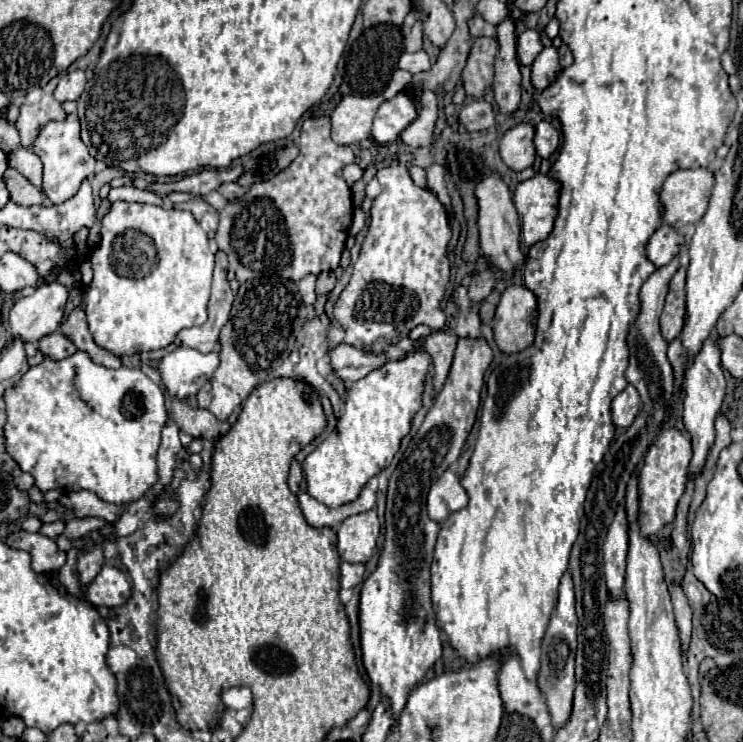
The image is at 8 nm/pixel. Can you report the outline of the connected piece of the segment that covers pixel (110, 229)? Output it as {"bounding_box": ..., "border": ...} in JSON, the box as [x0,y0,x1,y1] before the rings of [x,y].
{"bounding_box":[86,202,214,356],"border":[[[114,202],[112,210],[104,216],[102,220],[102,232],[100,232],[100,244],[96,246],[96,250],[92,252],[92,268],[94,268],[94,280],[88,286],[88,294],[86,294],[86,316],[88,316],[88,326],[90,332],[96,340],[98,346],[110,350],[112,354],[120,356],[120,354],[138,354],[138,352],[150,352],[150,350],[160,350],[166,348],[168,344],[174,342],[176,334],[184,328],[192,328],[192,326],[202,326],[206,322],[206,304],[211,294],[212,270],[214,270],[214,254],[210,252],[208,246],[208,236],[206,232],[200,228],[200,224],[194,220],[194,216],[186,210],[164,210],[160,206],[152,206],[152,204],[136,204],[136,202]]]}

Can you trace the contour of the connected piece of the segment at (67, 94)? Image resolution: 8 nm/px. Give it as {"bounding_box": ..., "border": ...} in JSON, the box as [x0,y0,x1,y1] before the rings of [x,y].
{"bounding_box":[54,70,86,102],"border":[[[70,70],[60,78],[60,82],[58,82],[56,90],[54,90],[54,98],[58,102],[78,100],[80,94],[84,92],[84,86],[86,86],[84,70]]]}

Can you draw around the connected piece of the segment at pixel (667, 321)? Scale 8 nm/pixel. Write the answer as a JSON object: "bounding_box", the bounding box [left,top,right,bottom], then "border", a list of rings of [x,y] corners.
{"bounding_box":[660,266,686,342],"border":[[[680,266],[672,278],[672,290],[666,296],[664,312],[660,318],[662,336],[672,342],[682,334],[686,320],[686,266]]]}

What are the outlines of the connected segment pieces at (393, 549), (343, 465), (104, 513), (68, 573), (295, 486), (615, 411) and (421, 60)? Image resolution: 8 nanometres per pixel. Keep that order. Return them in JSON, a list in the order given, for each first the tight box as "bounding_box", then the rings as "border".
[{"bounding_box":[360,338,492,718],"border":[[[458,338],[454,364],[432,410],[412,438],[406,454],[390,476],[386,502],[386,542],[376,572],[368,576],[360,594],[362,660],[370,680],[390,698],[394,718],[400,716],[410,690],[426,670],[442,656],[440,628],[430,598],[430,564],[440,524],[426,512],[426,492],[458,460],[474,426],[480,406],[484,372],[492,362],[492,350],[484,338]]]},{"bounding_box":[304,352,430,508],"border":[[[426,352],[408,354],[404,360],[388,362],[348,388],[346,412],[336,430],[316,446],[304,460],[308,494],[318,502],[336,508],[354,502],[366,482],[388,468],[402,438],[410,432],[410,422],[422,408],[422,392],[430,366]]]},{"bounding_box":[58,490,124,522],"border":[[[88,490],[68,492],[68,494],[64,494],[58,502],[60,502],[64,508],[72,510],[74,518],[94,516],[94,518],[102,518],[102,520],[106,520],[106,522],[114,522],[114,520],[124,512],[124,508],[114,506],[114,504],[108,504],[108,502],[100,500],[94,492],[88,492]]]},{"bounding_box":[60,548,84,596],"border":[[[72,548],[70,552],[68,552],[68,560],[66,560],[66,564],[60,568],[60,580],[62,580],[62,584],[68,588],[68,592],[70,594],[74,594],[74,596],[84,596],[84,592],[82,592],[82,588],[78,586],[78,574],[76,574],[76,562],[78,562],[78,548]]]},{"bounding_box":[288,460,302,494],"border":[[[294,460],[292,468],[290,468],[290,478],[288,478],[288,486],[294,494],[300,492],[300,482],[302,482],[302,466]]]},{"bounding_box":[612,384,640,428],"border":[[[628,384],[612,400],[612,420],[614,420],[614,424],[620,426],[620,428],[628,428],[638,414],[638,406],[640,406],[640,396],[638,396],[636,388]]]},{"bounding_box":[398,50,432,74],"border":[[[420,50],[420,52],[414,52],[414,54],[402,54],[398,66],[402,70],[408,70],[410,74],[418,74],[418,72],[426,72],[432,64],[430,64],[428,54],[424,50]]]}]

